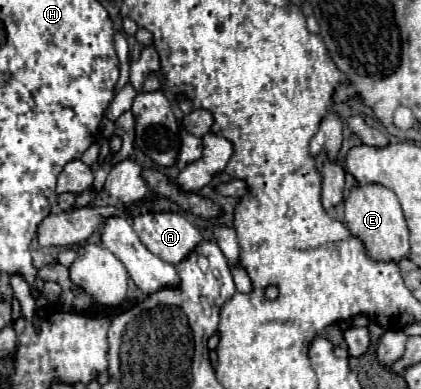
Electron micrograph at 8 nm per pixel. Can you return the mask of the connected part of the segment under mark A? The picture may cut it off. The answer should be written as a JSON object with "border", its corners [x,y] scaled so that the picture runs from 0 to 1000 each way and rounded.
{"border":[[[340,545],[316,576],[330,617],[401,679],[425,679],[482,617],[477,596],[430,550]]]}

